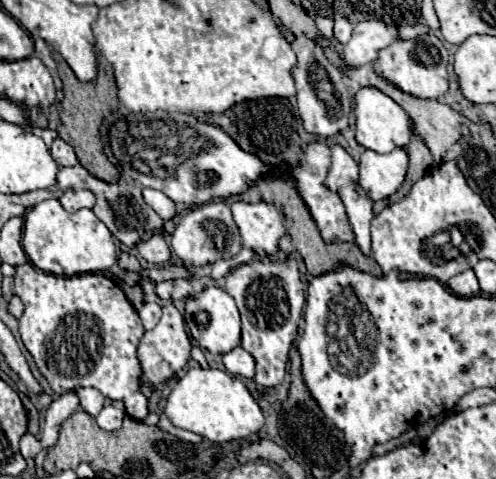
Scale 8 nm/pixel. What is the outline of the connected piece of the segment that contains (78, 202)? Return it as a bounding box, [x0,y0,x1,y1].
[60,189,96,213]

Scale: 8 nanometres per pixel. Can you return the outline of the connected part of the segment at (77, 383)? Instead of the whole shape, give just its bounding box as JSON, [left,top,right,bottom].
[14,263,146,413]

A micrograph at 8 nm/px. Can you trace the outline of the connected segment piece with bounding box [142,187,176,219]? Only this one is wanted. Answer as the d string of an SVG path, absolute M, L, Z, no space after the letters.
M144 187L142 189L142 195L144 195L144 201L162 217L162 219L172 219L176 215L176 207L174 207L174 201L168 199L162 191L156 191L156 189L148 189Z

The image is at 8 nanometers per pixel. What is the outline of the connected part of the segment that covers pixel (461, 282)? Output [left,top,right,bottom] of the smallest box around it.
[448,269,480,297]

